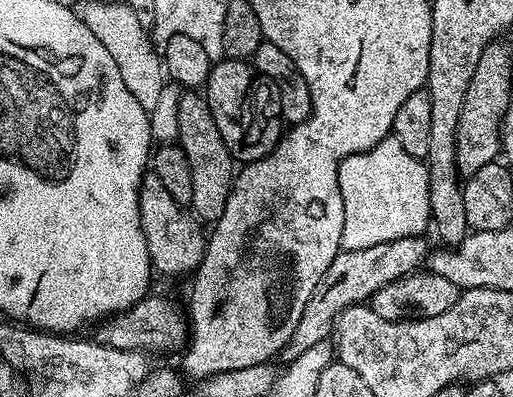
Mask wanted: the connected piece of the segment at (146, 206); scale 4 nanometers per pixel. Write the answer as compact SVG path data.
M154 174L143 177L143 185L139 187L139 217L145 234L147 249L151 255L151 266L156 273L163 276L183 276L194 273L203 261L207 249L208 237L203 236L204 225L194 215L181 210L181 206L165 190L161 178Z

